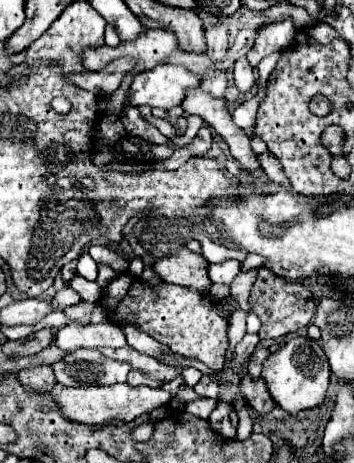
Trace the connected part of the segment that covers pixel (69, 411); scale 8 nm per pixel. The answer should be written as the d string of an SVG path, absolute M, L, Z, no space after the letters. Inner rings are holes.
M115 384L115 386L81 386L81 388L61 388L57 394L57 408L65 418L77 424L87 426L103 426L103 424L127 424L141 414L149 414L153 408L159 408L171 400L171 394L163 388L149 388L149 386L137 386L131 388L129 384Z

